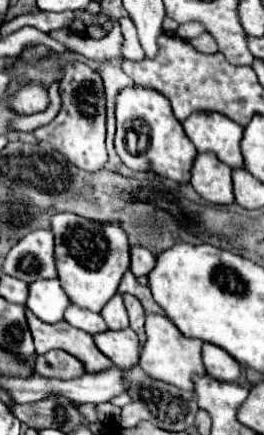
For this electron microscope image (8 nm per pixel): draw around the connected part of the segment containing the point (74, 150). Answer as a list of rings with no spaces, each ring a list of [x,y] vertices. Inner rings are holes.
[[[82,62],[68,64],[64,76],[60,78],[60,96],[62,96],[60,114],[50,124],[34,130],[34,136],[40,142],[50,144],[54,150],[64,154],[78,168],[88,172],[100,170],[108,160],[108,152],[104,146],[104,136],[106,136],[104,102],[106,100],[104,100],[102,78],[98,76],[98,72],[94,72]]]

